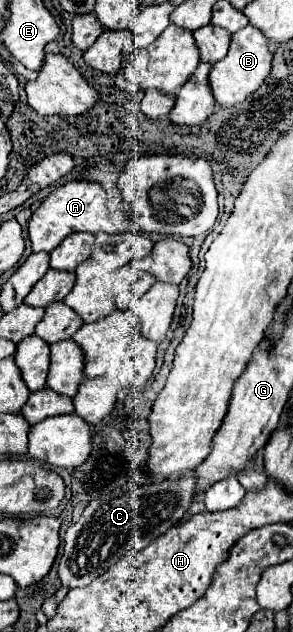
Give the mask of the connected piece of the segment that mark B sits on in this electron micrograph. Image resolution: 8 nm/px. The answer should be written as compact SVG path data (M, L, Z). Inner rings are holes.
M248 24L246 28L234 32L226 58L222 58L218 64L214 64L210 70L210 76L208 76L210 90L212 90L216 104L220 108L232 108L232 106L244 102L252 92L256 92L260 88L264 78L270 74L270 64L272 64L272 52L268 48L266 38L262 36L262 32L258 32L258 28Z

